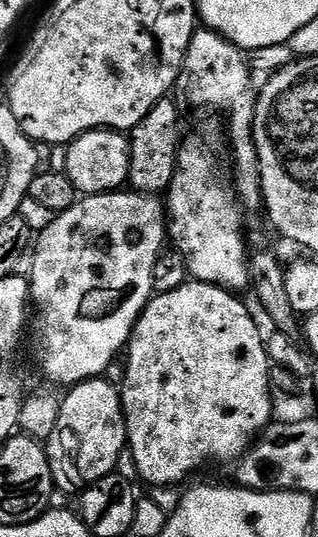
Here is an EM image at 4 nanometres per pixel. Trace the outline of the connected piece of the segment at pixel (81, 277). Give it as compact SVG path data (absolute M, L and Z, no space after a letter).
M114 191L111 193L94 193L85 195L78 200L76 205L71 206L66 213L58 213L54 216L52 223L39 233L36 238L37 250L33 253L33 266L27 272L29 292L32 304L37 305L37 345L41 348L41 369L49 381L57 385L72 387L81 381L100 378L104 369L117 357L117 352L126 348L127 342L133 334L133 326L137 318L141 316L142 310L149 304L153 289L153 268L157 265L157 252L167 241L167 225L163 218L163 205L156 196L136 191Z

